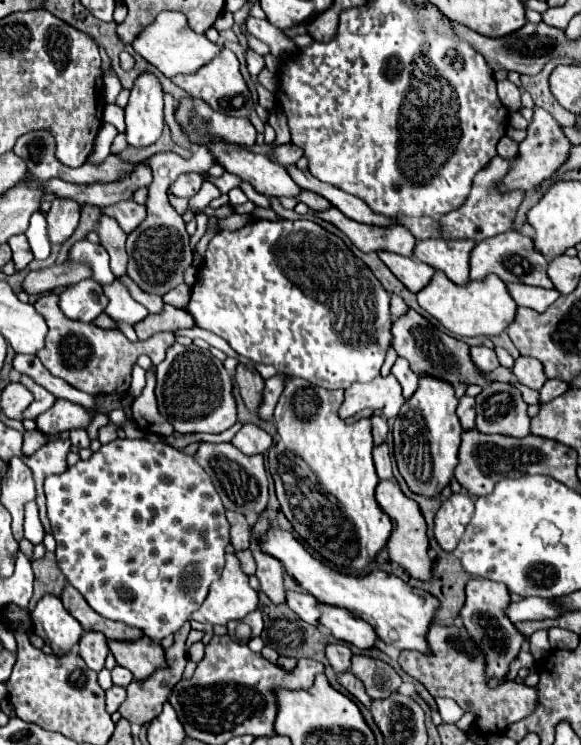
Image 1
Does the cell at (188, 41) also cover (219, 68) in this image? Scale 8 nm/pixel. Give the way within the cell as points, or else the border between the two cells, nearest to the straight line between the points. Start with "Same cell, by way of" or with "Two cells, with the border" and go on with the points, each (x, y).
Two cells, with the border (172, 79), (178, 75), (194, 74), (197, 70), (204, 68), (205, 64), (210, 64), (213, 58), (220, 56), (224, 48)

